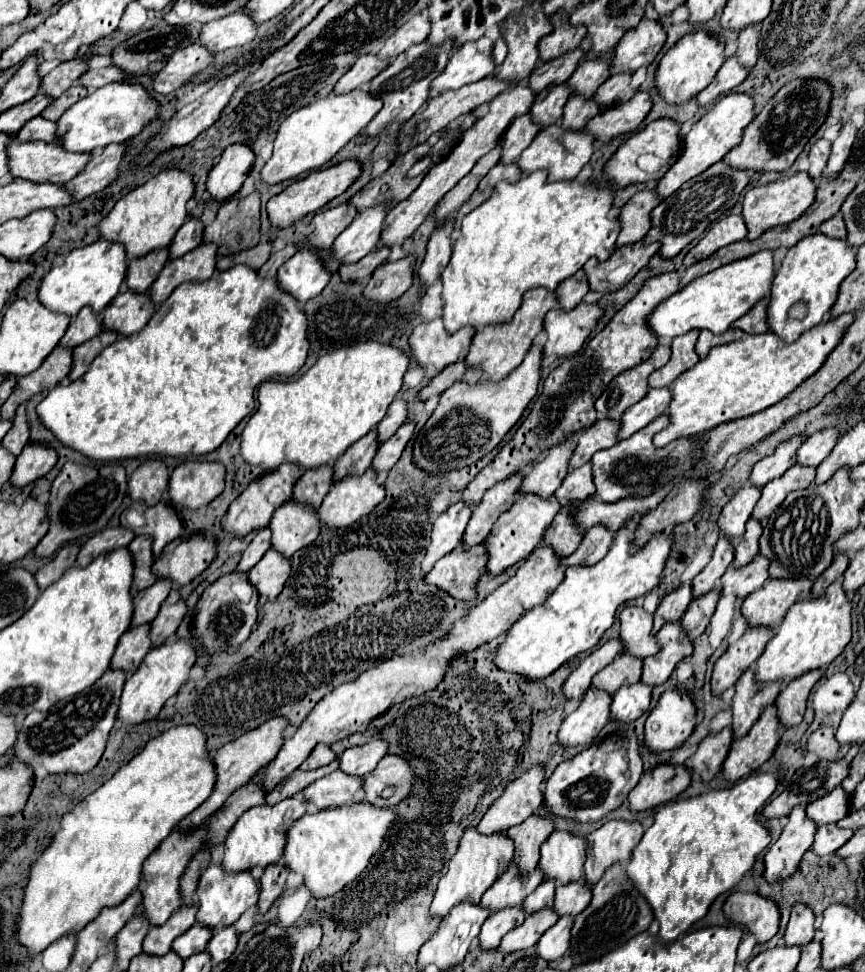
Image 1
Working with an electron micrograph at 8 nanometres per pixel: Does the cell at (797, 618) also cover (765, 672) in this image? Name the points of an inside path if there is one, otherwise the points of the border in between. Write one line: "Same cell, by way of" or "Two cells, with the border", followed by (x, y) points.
Same cell, by way of (763, 671)

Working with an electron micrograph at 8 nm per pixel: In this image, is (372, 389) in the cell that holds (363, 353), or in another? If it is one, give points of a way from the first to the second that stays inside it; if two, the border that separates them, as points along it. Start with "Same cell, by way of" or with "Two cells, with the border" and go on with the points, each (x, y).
Same cell, by way of (371, 371)

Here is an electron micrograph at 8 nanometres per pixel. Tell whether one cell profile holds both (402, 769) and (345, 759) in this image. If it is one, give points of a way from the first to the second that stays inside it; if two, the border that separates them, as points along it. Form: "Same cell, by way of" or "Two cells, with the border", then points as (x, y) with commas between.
Two cells, with the border (363, 777), (373, 772), (381, 762), (381, 759), (389, 753)

